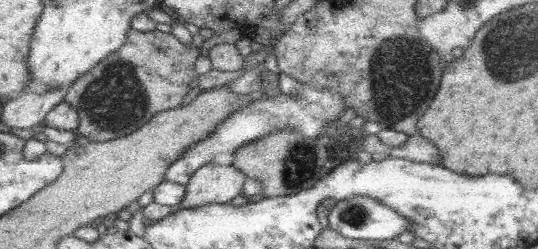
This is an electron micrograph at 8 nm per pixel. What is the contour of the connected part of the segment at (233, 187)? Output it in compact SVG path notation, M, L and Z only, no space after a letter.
M214 162L200 168L187 185L187 196L182 202L185 209L215 203L231 203L244 195L249 176L241 168Z

